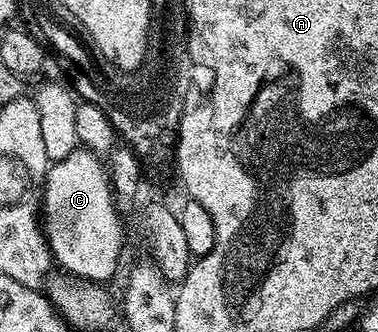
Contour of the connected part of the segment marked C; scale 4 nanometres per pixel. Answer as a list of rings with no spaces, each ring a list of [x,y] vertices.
[[[76,148],[65,160],[50,165],[43,186],[41,222],[51,255],[62,269],[91,281],[107,282],[121,256],[123,230],[100,162],[92,151]]]

